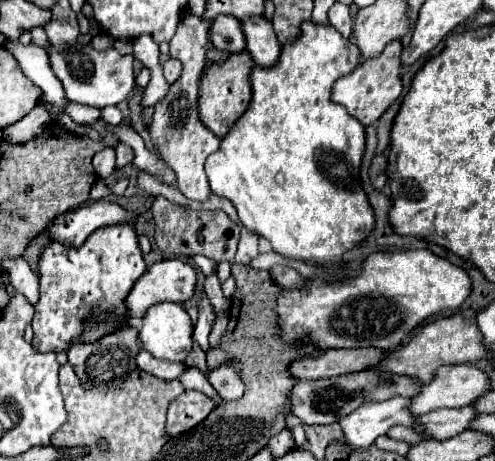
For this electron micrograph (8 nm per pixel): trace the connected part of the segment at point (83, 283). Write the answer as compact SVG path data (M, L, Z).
M117 224L105 226L93 232L83 246L71 248L61 242L49 242L41 260L39 260L39 302L35 304L33 316L33 348L37 352L69 352L73 344L93 344L107 334L117 332L127 326L131 316L125 306L125 298L131 292L137 278L147 272L147 264L141 256L141 248L137 244L137 234L133 226Z

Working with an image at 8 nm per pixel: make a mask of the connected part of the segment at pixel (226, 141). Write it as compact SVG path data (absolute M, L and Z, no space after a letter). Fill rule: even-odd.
M305 22L301 26L301 36L289 44L283 46L281 50L281 56L279 56L279 62L277 66L273 68L259 68L255 66L253 68L253 76L251 76L251 86L253 86L253 98L251 98L251 104L247 108L247 112L241 116L241 120L237 120L237 124L231 128L231 132L221 140L221 148L219 152L215 152L213 156L207 158L205 162L205 172L207 172L207 178L209 178L209 186L211 186L211 192L213 194L219 194L219 196L225 196L227 200L233 202L233 206L237 208L239 212L239 220L241 224L257 234L257 236L263 236L271 242L271 248L275 252L279 252L281 256L285 258L297 258L297 260L305 260L305 262L313 262L317 266L321 266L325 270L325 274L329 276L329 280L333 278L343 278L345 276L345 254L355 248L357 244L361 244L369 232L373 230L373 224L375 224L375 216L373 216L373 208L369 208L369 200L365 196L365 190L361 188L361 176L359 176L359 170L361 170L361 160L363 160L363 154L365 154L365 144L367 144L367 138L365 138L365 126L359 124L357 118L349 116L345 112L343 106L331 102L331 88L333 84L341 78L341 76L347 76L351 74L357 66L361 64L361 54L357 52L357 46L351 42L351 40L345 40L341 34L335 32L335 28L331 28L329 24L321 26L321 24L313 24L313 22Z

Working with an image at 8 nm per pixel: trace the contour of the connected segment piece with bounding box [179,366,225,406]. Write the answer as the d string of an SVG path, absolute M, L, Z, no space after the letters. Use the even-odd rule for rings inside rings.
M187 366L183 370L183 374L179 376L179 382L183 384L185 390L197 390L197 392L205 392L205 396L213 396L213 400L217 400L217 406L221 406L221 396L217 396L215 388L207 382L207 376L197 368L197 366Z

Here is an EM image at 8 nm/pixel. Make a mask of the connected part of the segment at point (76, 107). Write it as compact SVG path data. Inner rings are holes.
M69 104L67 106L67 114L71 114L71 118L79 124L91 124L99 118L99 110L89 108L89 106L81 106L81 104Z

